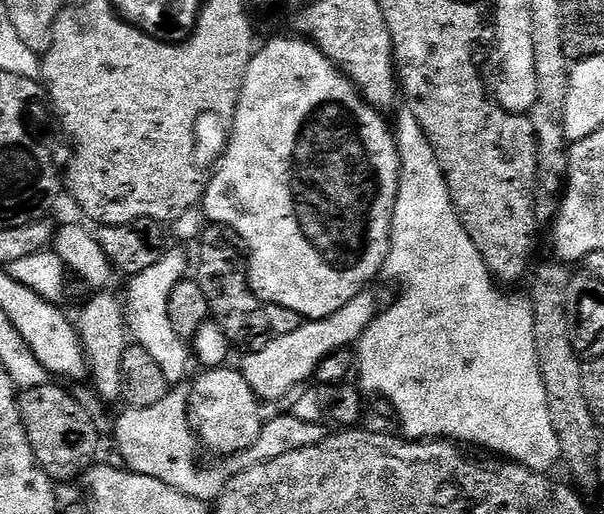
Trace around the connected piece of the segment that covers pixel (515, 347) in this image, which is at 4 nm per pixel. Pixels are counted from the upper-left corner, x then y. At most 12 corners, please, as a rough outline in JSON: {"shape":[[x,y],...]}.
{"shape":[[408,108],[363,391],[410,440],[562,462],[534,305]]}

